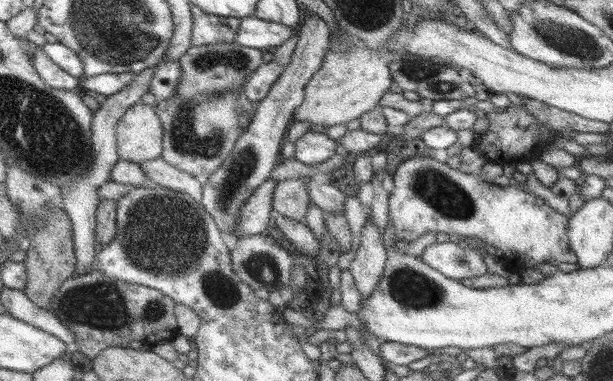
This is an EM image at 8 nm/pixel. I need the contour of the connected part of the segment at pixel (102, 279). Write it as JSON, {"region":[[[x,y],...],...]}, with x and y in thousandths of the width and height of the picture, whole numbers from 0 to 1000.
{"region":[[[148,709],[137,722],[103,738],[83,785],[82,814],[121,871],[121,911],[126,911],[134,932],[152,942],[176,911],[212,911],[214,895],[233,895],[245,911],[264,895],[281,892],[290,864],[285,801],[285,790],[254,759],[183,732]]]}

